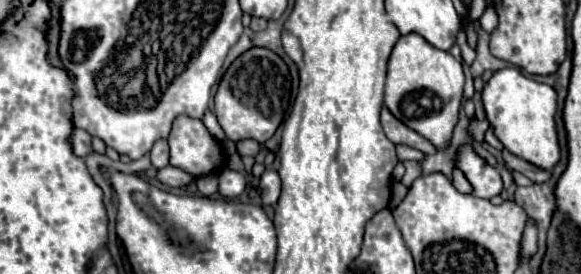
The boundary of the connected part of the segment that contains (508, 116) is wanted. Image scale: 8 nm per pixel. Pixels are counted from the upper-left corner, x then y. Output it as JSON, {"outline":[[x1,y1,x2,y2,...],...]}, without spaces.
{"outline":[[502,68,496,70,484,84,482,102,496,138,508,152,542,170,550,170,560,160,558,134,554,124,556,92,552,86,526,78,516,68]]}

